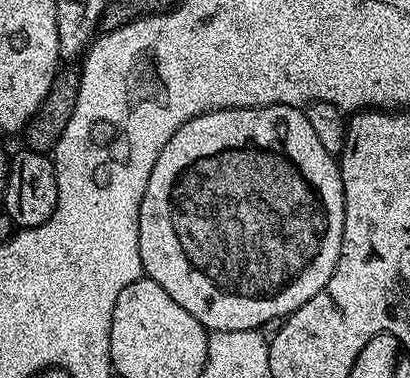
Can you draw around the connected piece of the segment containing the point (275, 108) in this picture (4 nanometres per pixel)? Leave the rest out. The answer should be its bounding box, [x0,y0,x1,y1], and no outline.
[139,104,345,331]

